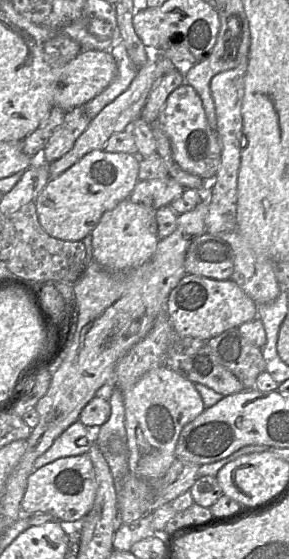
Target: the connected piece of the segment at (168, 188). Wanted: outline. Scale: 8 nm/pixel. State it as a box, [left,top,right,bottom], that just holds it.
[129,176,184,210]

